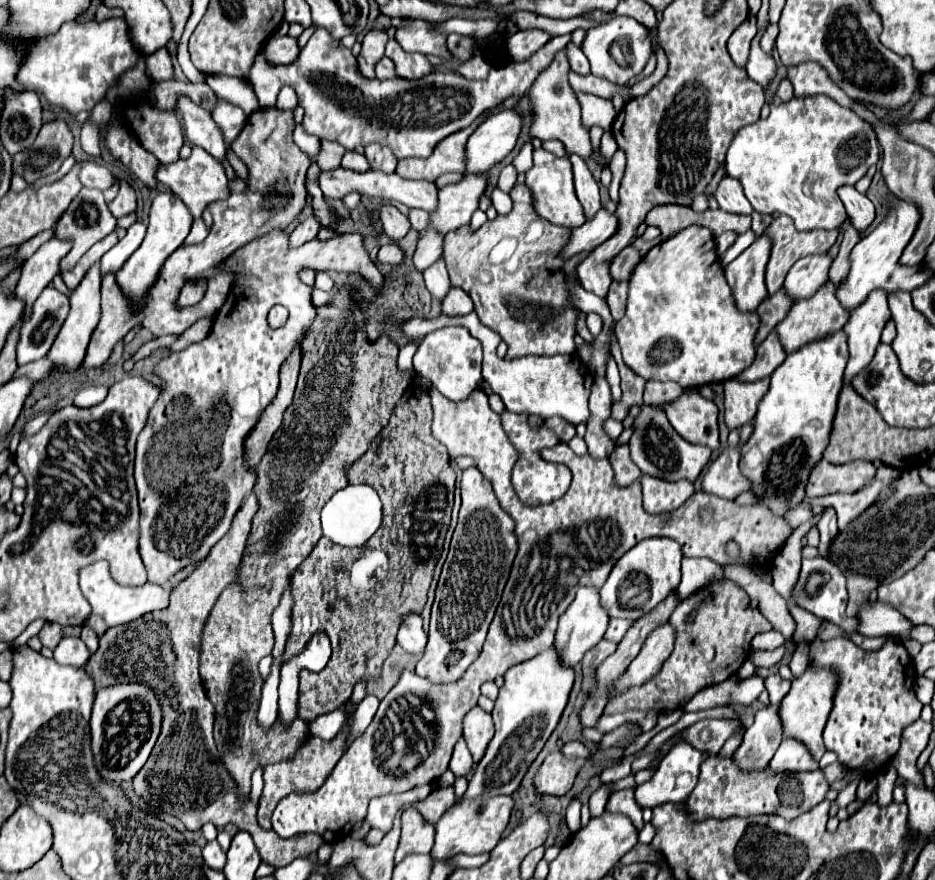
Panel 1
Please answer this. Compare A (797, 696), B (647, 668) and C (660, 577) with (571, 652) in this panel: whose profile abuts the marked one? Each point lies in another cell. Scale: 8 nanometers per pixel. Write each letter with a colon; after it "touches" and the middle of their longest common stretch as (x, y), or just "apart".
A: apart
B: apart
C: touches (602, 604)

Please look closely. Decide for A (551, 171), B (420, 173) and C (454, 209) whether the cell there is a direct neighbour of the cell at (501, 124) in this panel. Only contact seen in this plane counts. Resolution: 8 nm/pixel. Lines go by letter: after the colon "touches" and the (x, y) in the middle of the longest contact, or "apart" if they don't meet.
A: apart
B: touches (467, 141)
C: touches (476, 172)

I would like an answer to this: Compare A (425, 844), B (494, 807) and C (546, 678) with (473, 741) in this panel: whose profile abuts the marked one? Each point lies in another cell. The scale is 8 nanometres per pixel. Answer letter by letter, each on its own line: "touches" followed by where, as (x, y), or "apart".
A: apart
B: apart
C: touches (490, 740)

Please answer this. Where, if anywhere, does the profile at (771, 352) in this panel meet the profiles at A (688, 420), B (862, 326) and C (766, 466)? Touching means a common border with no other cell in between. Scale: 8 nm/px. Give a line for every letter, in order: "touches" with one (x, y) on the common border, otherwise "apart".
A: apart
B: apart
C: touches (779, 365)

